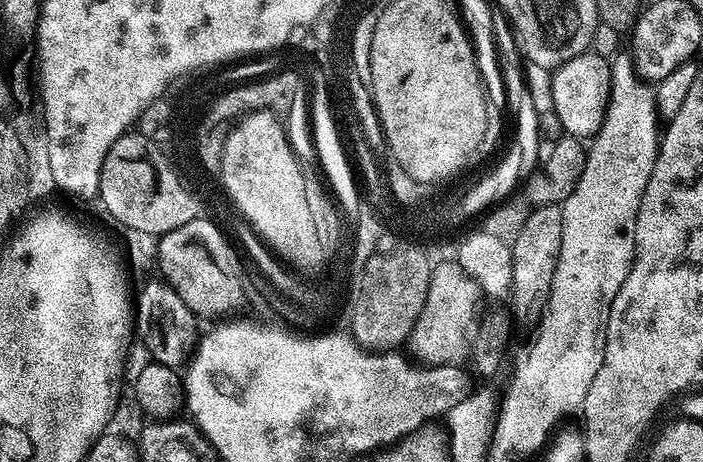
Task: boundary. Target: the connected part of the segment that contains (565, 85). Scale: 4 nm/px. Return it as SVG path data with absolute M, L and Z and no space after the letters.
M591 50L570 58L552 76L550 108L561 120L563 131L577 138L591 138L602 126L612 89L612 66L605 57Z

